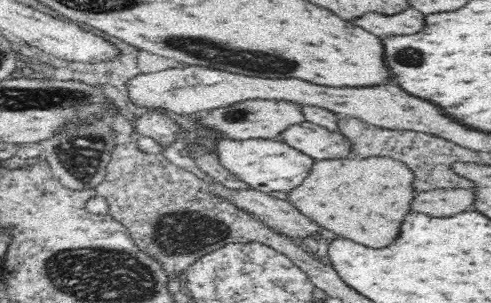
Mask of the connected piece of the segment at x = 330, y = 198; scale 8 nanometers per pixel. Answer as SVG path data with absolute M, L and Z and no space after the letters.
M393 158L323 160L313 164L311 174L301 186L287 190L287 200L320 229L331 230L337 236L369 248L381 248L391 244L403 216L409 212L413 198L411 178L411 170Z

